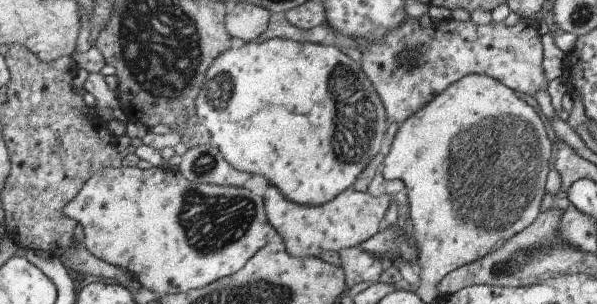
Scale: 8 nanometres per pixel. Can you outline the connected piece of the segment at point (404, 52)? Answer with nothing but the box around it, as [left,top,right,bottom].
[352,17,547,123]

